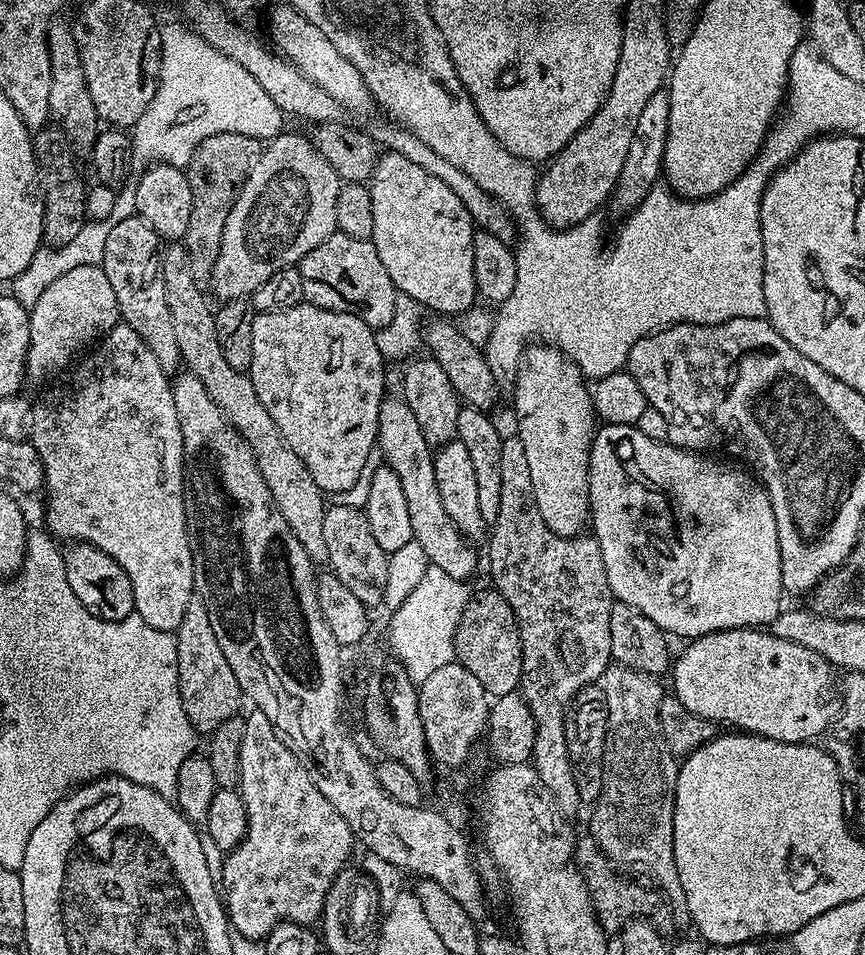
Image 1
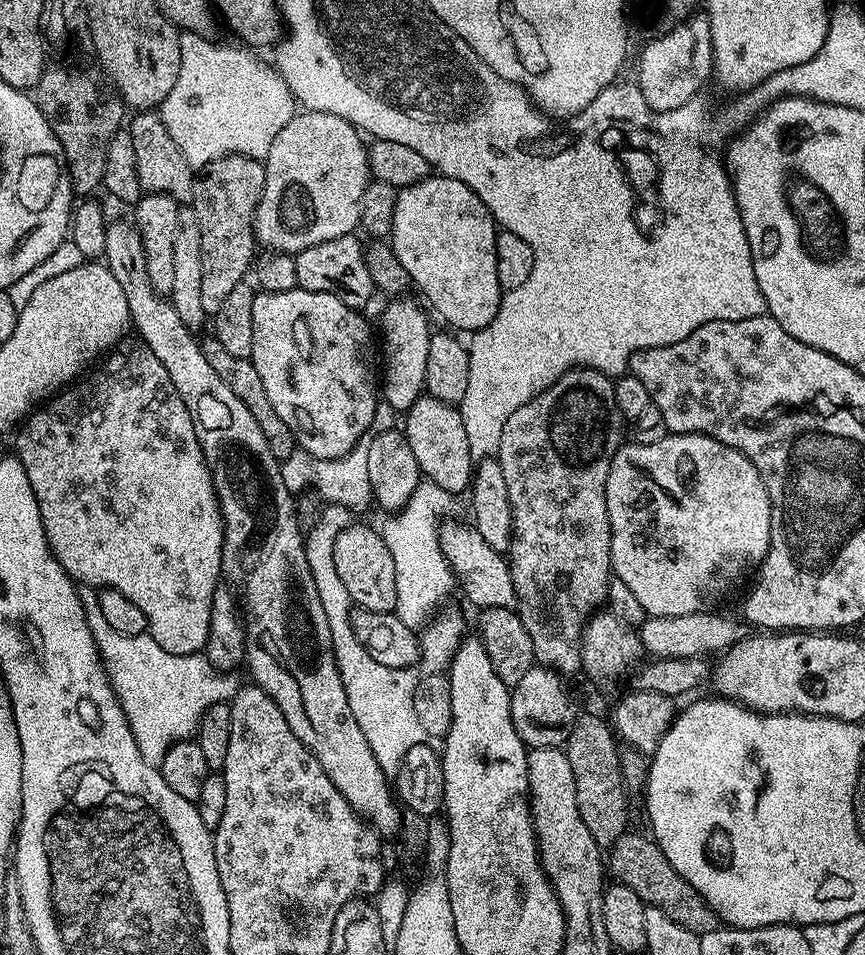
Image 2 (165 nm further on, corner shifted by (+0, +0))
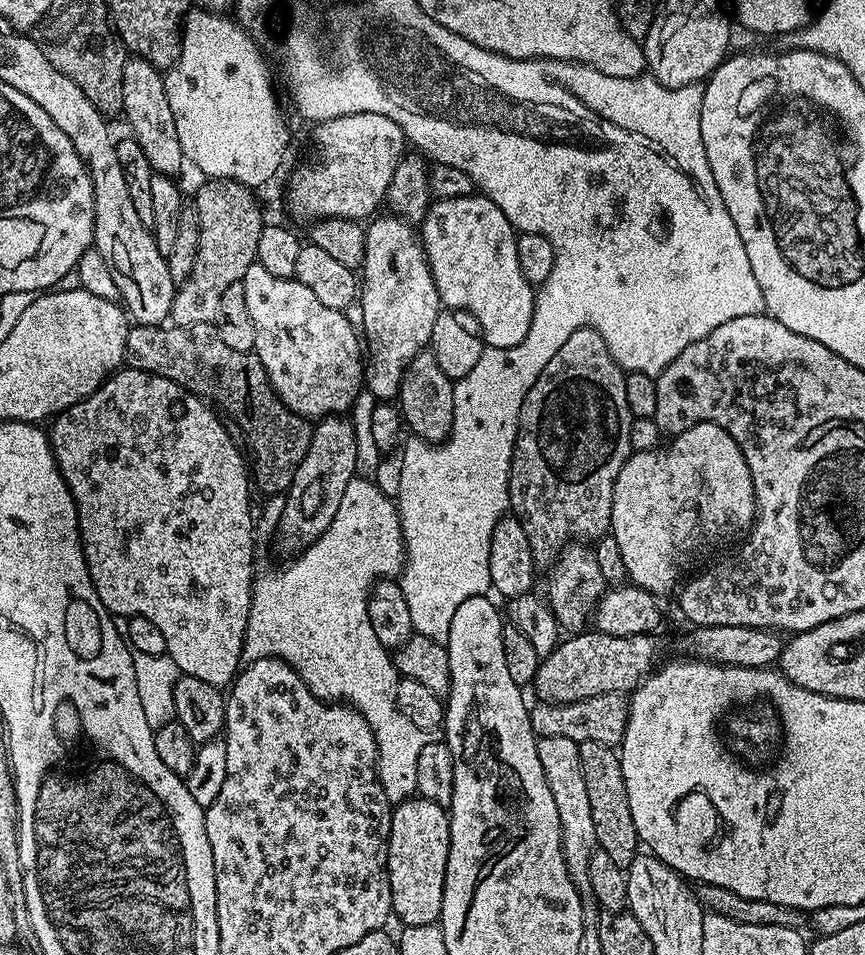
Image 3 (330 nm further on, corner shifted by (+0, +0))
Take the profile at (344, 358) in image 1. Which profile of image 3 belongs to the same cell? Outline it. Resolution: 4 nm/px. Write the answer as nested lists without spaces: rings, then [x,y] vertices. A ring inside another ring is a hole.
[[[258,263],[252,264],[250,270],[246,270],[242,283],[246,290],[246,306],[250,310],[250,318],[254,318],[254,342],[256,343],[254,351],[256,357],[262,362],[262,366],[274,386],[274,390],[280,395],[284,405],[291,412],[297,412],[298,415],[305,418],[323,418],[347,413],[354,404],[356,396],[362,391],[366,360],[362,355],[361,337],[358,335],[358,331],[351,326],[350,322],[344,316],[343,311],[324,305],[308,287],[302,286],[302,282],[298,282],[295,278],[278,278],[278,274],[270,274],[270,270],[266,270],[266,266]]]

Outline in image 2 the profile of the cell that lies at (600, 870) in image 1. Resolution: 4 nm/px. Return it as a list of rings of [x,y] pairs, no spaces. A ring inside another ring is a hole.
[[[635,830],[622,833],[618,842],[607,849],[606,868],[613,881],[630,886],[630,890],[642,898],[645,906],[670,914],[670,918],[686,926],[686,930],[703,934],[722,927],[720,915],[708,905],[702,894],[698,894],[698,890],[694,890],[694,886],[690,886],[690,882],[686,882],[686,878],[682,878],[682,874],[678,874],[678,870],[674,870],[674,866],[670,866],[670,858],[662,854],[651,835],[639,836]]]

